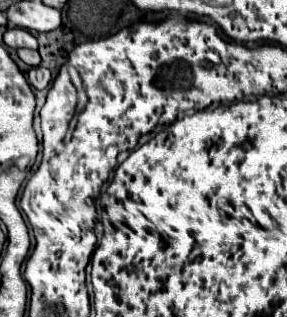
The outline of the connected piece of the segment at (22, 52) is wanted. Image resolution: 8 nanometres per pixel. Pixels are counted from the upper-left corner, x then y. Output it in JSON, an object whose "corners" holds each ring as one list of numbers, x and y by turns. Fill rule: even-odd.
{"corners":[[18,49,18,57,26,63,26,65,30,65,30,67,36,67,38,63,40,63,40,53,38,51,34,51,34,49]]}

